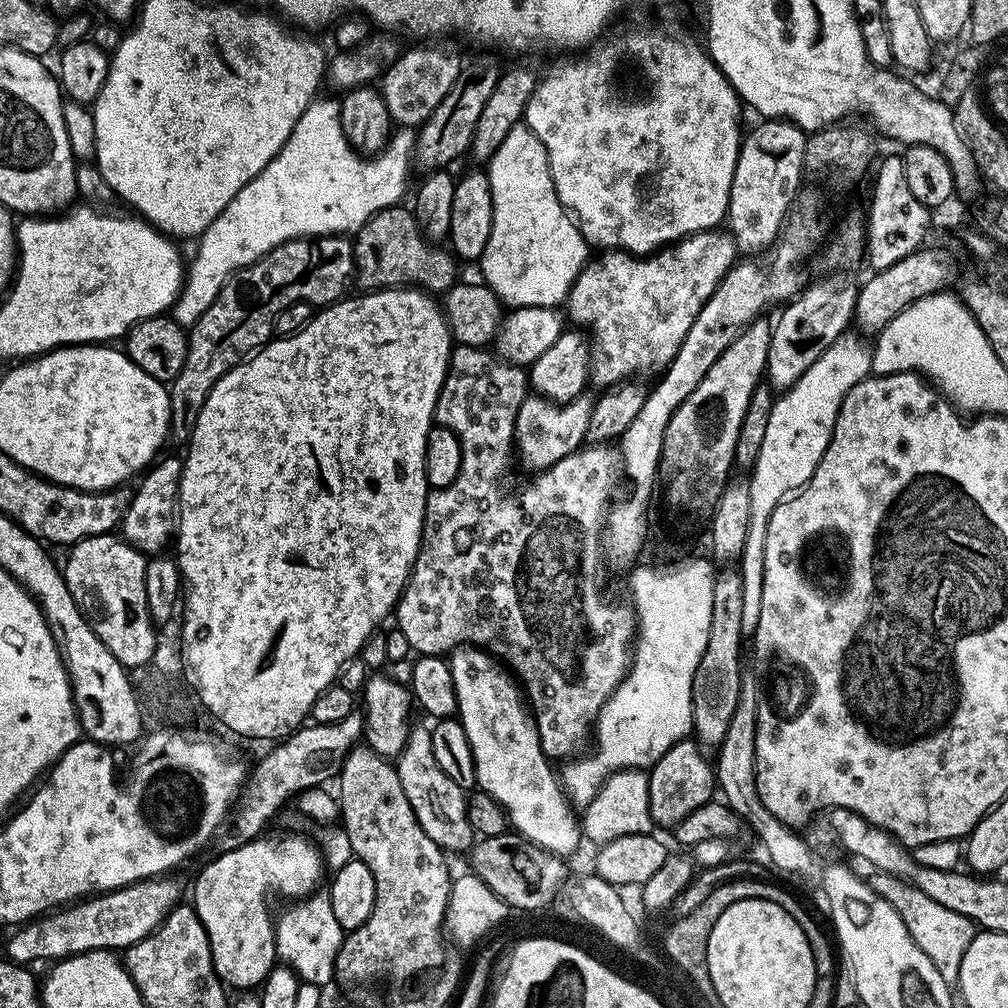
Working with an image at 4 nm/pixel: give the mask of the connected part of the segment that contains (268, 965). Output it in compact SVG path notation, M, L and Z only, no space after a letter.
M268 836L263 838L257 838L251 840L248 844L238 846L234 850L229 852L221 851L220 857L217 860L212 860L200 873L196 876L196 885L190 888L190 903L193 908L196 909L198 918L202 922L202 926L206 930L206 934L210 938L210 954L212 955L212 961L214 962L214 970L218 974L221 984L232 988L244 988L240 990L256 990L264 983L264 979L272 973L272 969L277 967L278 957L276 954L276 926L274 923L274 916L268 913L268 896L267 892L297 892L297 897L307 898L317 891L318 885L316 884L320 880L320 875L326 872L326 865L323 855L315 843L312 844L304 836Z

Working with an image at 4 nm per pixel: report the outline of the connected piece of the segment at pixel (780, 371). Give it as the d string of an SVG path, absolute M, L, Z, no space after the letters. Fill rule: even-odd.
M840 272L828 274L824 280L814 283L812 286L807 285L796 299L783 307L784 312L773 323L770 347L767 351L765 377L773 391L785 392L792 388L794 382L822 356L837 338L849 329L847 326L851 325L855 317L858 286L856 282L853 283L846 276L849 275Z

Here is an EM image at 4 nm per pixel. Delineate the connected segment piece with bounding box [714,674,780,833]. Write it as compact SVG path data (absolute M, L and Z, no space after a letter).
M750 674L744 676L740 697L738 698L738 710L734 710L734 718L730 718L730 730L726 730L726 738L720 743L718 755L720 761L715 761L716 782L719 791L724 792L723 799L728 807L736 811L737 816L745 825L749 824L749 829L753 833L757 832L766 824L777 824L780 821L766 810L766 806L760 800L760 795L756 793L756 781L754 779L754 760L751 755L744 756L744 724L755 725L758 718L758 706L762 702L762 696L756 693L756 680Z

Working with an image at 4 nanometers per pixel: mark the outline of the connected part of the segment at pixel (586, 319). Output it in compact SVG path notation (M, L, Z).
M719 227L695 232L646 256L633 256L623 250L604 250L597 256L600 256L597 260L596 257L589 259L568 292L567 319L576 323L573 325L590 330L590 336L600 336L600 340L608 336L608 340L612 340L612 348L636 348L636 344L652 344L652 348L648 348L648 352L652 352L652 360L656 360L656 356L674 358L672 348L677 348L676 340L686 338L686 330L694 326L698 310L706 306L710 294L714 294L722 278L738 260L732 233Z

